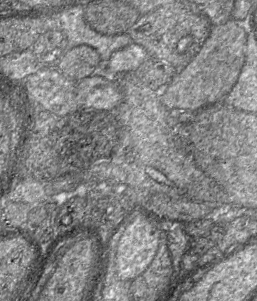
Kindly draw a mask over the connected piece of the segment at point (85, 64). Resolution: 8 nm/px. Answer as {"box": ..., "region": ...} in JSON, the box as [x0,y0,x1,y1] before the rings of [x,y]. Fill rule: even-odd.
{"box":[56,45,102,81],"region":[[[79,45],[62,54],[56,68],[66,77],[80,81],[101,70],[102,61],[94,48]]]}

